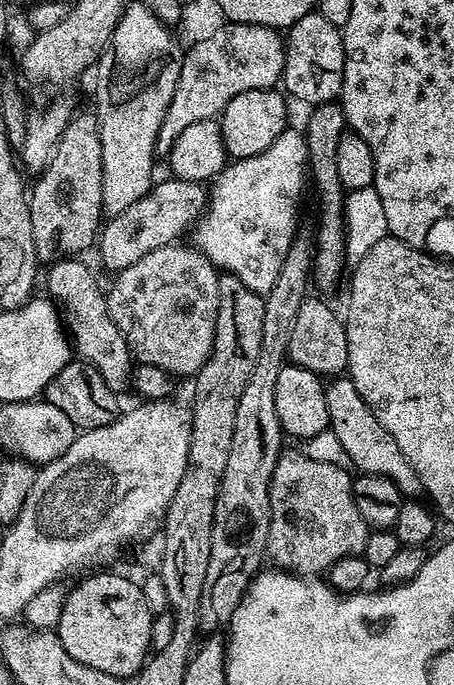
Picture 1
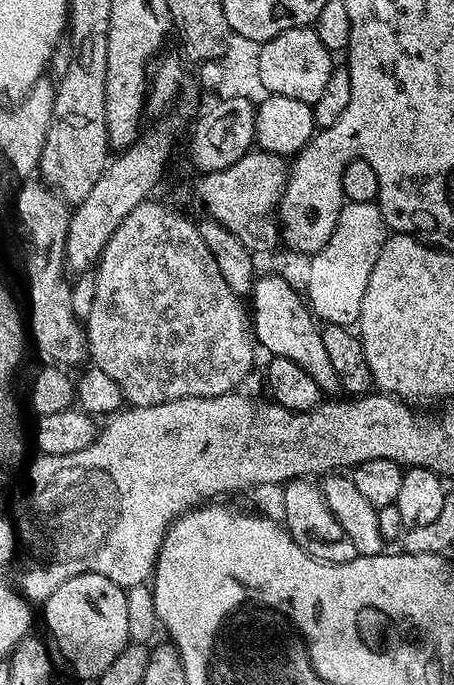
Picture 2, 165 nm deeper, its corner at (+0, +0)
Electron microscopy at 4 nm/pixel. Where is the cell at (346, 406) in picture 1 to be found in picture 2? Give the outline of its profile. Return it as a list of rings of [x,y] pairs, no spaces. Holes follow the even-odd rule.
[[[261,275],[253,284],[250,297],[250,308],[254,313],[254,340],[259,347],[261,344],[266,351],[273,352],[273,357],[302,366],[302,370],[306,370],[306,374],[314,378],[321,390],[325,393],[332,392],[341,387],[342,377],[334,362],[330,362],[330,354],[326,350],[324,334],[317,317],[306,303],[305,297],[301,293],[300,296],[282,277]]]

